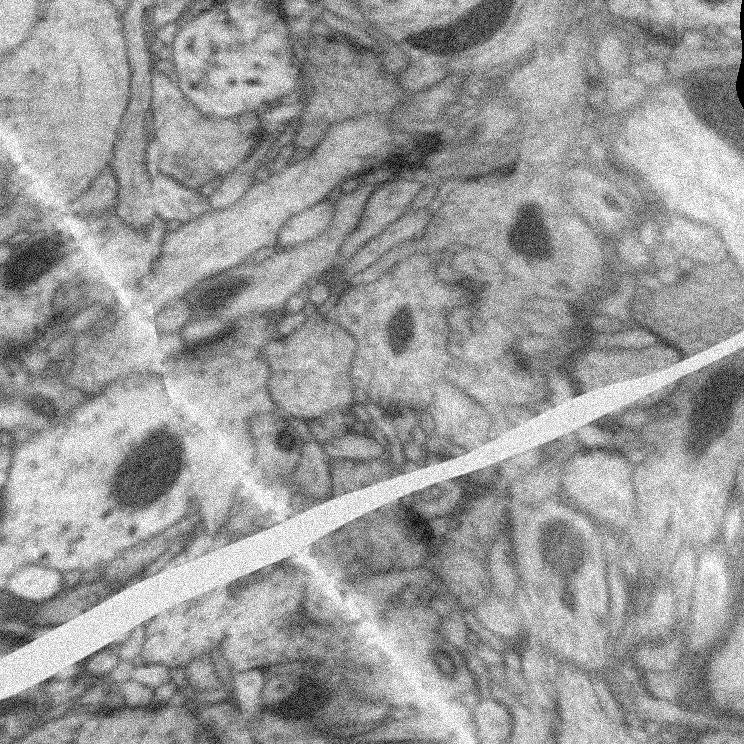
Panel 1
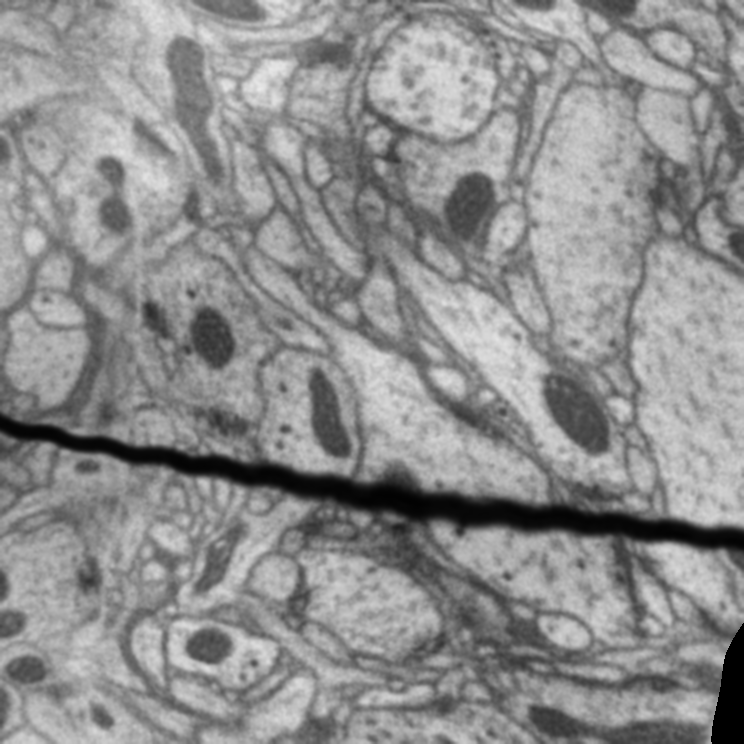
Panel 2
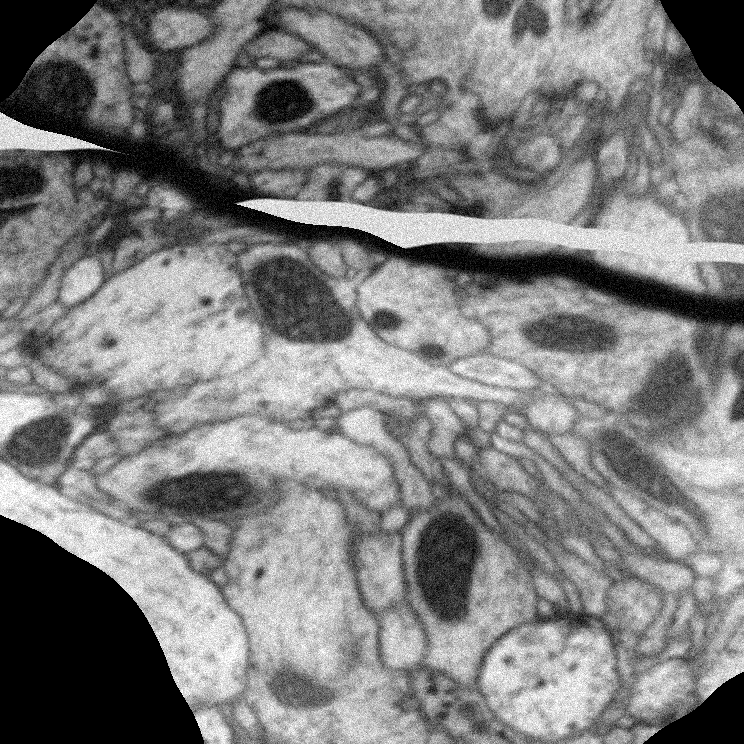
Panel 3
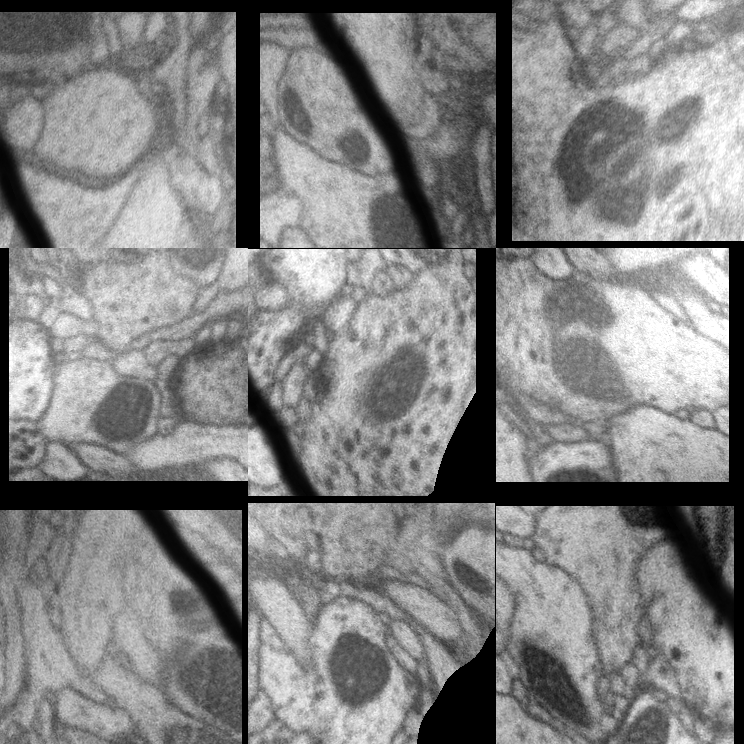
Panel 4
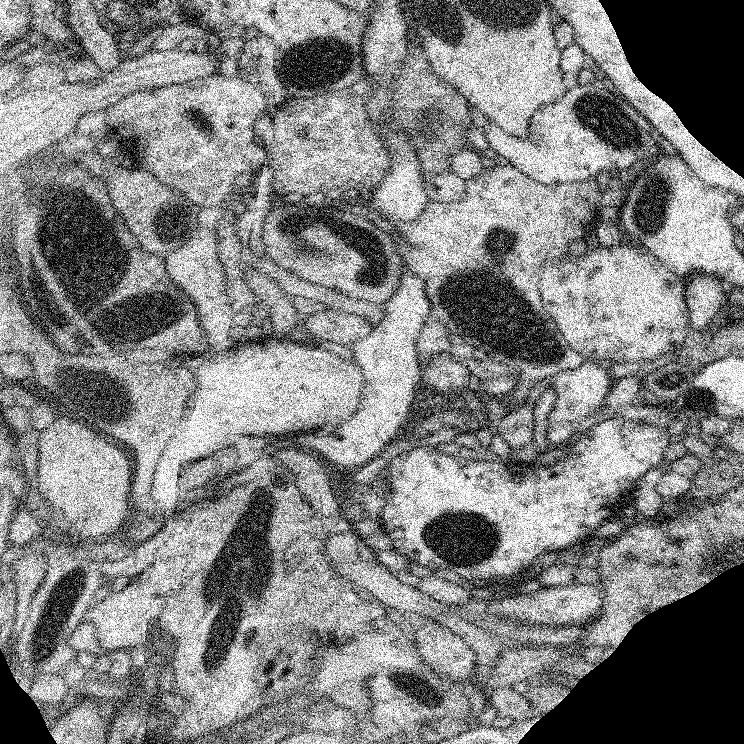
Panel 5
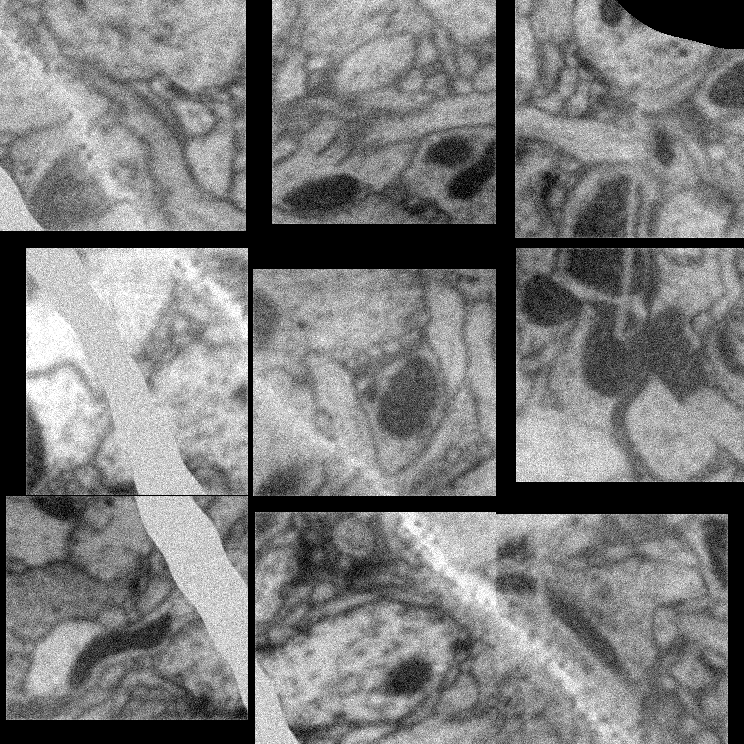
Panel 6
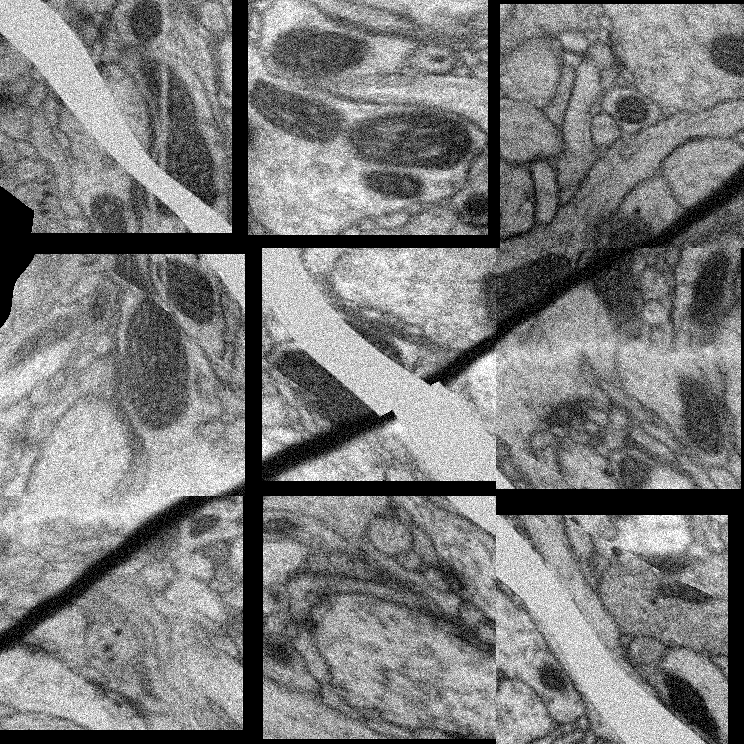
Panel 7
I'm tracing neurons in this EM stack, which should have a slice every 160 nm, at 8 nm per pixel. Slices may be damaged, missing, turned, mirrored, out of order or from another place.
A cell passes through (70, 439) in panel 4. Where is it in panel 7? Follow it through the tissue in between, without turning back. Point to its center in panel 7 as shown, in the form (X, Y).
(505, 205)

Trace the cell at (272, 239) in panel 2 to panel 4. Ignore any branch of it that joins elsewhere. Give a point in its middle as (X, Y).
(246, 254)

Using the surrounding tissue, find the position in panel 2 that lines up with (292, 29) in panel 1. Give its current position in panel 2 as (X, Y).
(380, 31)

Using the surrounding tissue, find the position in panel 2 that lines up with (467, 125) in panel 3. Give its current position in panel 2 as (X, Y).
(115, 533)

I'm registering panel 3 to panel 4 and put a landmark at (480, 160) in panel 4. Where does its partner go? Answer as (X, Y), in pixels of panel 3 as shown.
(317, 194)

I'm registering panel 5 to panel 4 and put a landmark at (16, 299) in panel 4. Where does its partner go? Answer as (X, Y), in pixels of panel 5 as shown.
(151, 15)

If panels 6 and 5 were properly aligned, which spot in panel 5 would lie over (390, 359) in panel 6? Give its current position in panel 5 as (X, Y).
(312, 218)

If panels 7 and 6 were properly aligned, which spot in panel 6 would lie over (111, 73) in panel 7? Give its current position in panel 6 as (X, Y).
(701, 188)

